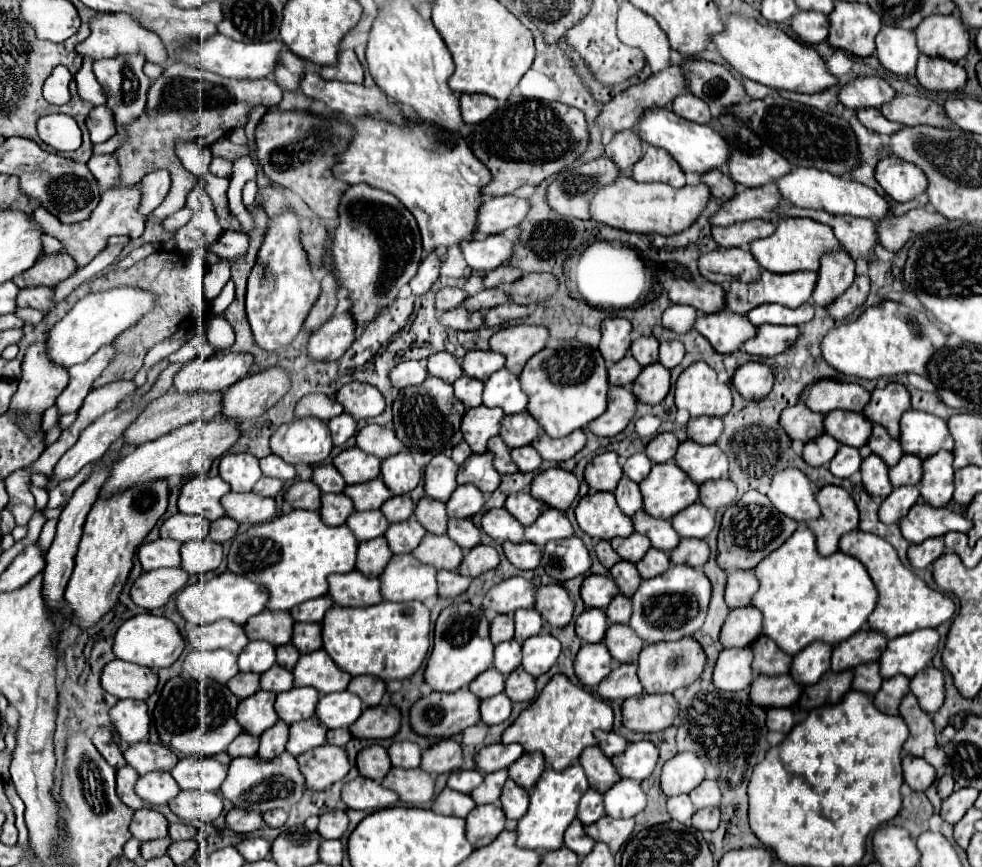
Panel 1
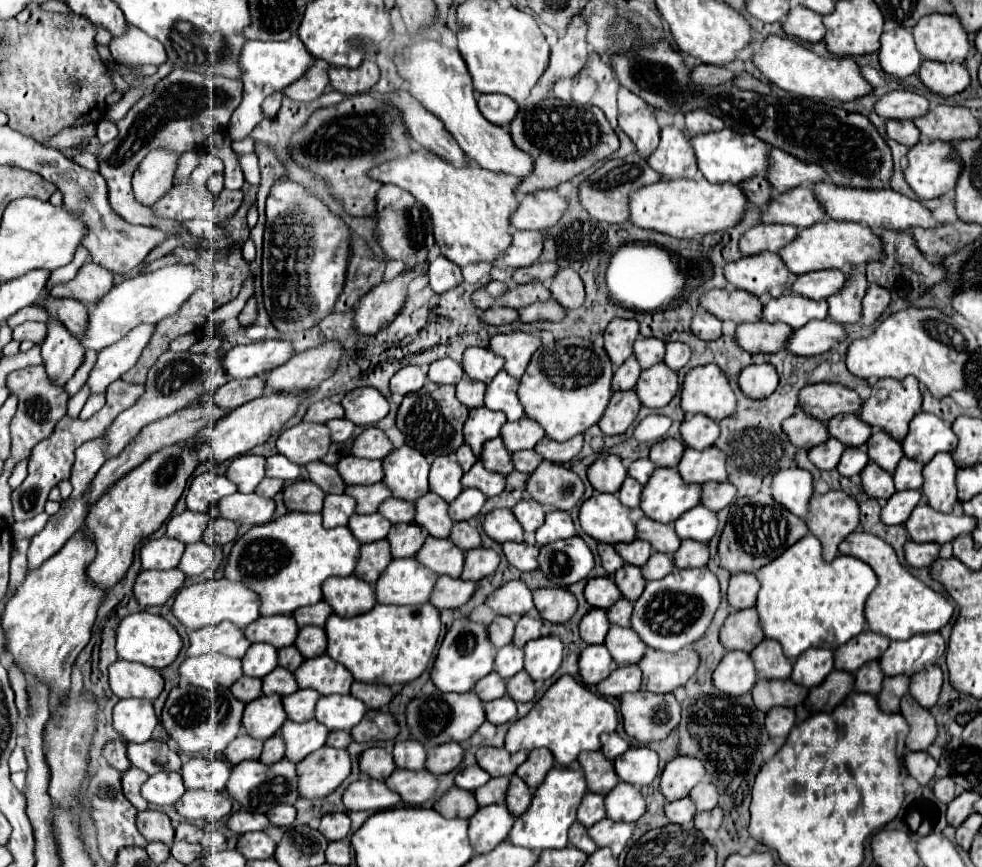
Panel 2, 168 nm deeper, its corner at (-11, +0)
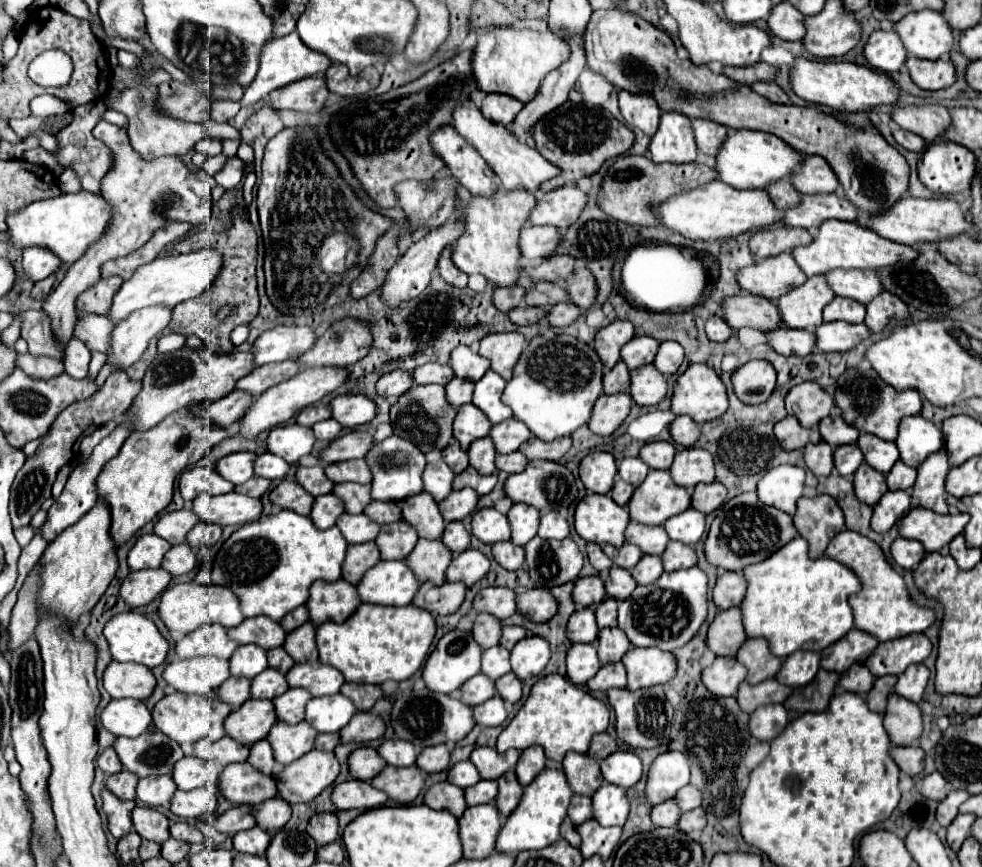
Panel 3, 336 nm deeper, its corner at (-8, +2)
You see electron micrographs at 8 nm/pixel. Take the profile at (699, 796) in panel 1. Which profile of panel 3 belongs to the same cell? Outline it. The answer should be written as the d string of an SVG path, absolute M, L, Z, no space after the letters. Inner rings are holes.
M688 784L688 786L680 788L680 792L676 794L674 800L682 812L688 812L702 804L702 792L698 788L692 788L692 784Z

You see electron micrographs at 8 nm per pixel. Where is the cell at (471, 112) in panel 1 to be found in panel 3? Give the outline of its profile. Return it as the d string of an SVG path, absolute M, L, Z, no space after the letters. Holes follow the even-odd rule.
M486 94L482 100L482 116L494 124L508 126L516 114L524 108L524 104L512 96L506 94Z

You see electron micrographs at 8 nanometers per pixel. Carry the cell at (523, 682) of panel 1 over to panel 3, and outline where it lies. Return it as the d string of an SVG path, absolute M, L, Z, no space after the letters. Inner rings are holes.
M504 674L500 680L494 682L496 684L496 692L500 694L500 698L508 704L516 704L522 698L522 682L512 674Z

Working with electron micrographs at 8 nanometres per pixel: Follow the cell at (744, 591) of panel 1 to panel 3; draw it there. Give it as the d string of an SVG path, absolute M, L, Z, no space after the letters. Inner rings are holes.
M724 572L718 576L712 600L718 610L728 610L732 606L740 606L746 594L746 580L742 572Z

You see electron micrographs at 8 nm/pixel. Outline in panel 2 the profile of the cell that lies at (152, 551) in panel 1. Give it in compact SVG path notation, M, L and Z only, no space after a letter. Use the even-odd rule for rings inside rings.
M167 536L159 540L149 540L141 548L141 564L145 570L169 570L177 568L179 558L183 556L185 544L179 540L171 540Z

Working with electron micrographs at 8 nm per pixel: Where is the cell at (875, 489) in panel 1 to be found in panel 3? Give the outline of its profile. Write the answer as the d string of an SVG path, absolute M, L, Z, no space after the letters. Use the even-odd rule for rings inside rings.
M866 462L854 472L854 492L860 502L874 506L886 492L886 480L884 474L870 468Z

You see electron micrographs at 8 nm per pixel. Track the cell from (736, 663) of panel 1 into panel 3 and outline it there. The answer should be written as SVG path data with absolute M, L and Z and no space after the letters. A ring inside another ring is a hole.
M732 656L716 658L712 666L702 670L704 686L716 696L734 696L740 682L744 682L746 668Z

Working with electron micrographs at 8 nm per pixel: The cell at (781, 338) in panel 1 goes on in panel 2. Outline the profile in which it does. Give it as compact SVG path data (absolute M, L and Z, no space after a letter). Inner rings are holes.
M815 320L807 322L807 326L797 328L791 332L785 350L795 356L819 356L827 352L831 346L841 342L845 338L845 332L835 322Z

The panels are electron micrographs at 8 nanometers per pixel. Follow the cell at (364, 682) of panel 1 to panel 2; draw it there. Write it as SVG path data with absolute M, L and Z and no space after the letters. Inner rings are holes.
M353 682L351 694L355 698L359 698L371 710L379 710L381 706L387 706L393 698L391 688L375 686L375 684L367 684L367 682Z

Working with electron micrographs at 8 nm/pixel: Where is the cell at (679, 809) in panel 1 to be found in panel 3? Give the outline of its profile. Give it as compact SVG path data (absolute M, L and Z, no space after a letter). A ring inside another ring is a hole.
M666 800L666 802L662 802L662 804L658 804L658 806L652 808L650 818L652 818L654 826L670 828L670 826L676 826L676 824L678 824L680 814L682 814L682 812L680 812L680 808L676 806L676 802L674 802L674 800Z

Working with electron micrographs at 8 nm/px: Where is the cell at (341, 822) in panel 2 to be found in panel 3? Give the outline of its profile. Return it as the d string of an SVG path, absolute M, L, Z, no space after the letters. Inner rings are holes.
M320 812L314 814L308 822L308 834L316 840L318 846L330 844L332 840L338 840L338 818L334 812Z

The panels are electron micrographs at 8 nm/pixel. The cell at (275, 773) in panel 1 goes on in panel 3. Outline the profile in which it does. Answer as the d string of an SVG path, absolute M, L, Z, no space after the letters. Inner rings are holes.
M248 762L228 764L220 774L220 792L232 804L260 804L278 794L272 776L264 776Z

